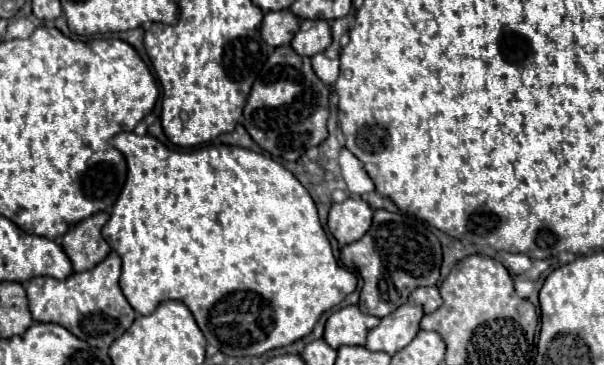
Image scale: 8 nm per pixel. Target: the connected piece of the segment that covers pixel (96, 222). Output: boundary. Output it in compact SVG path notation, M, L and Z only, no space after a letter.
M96 213L64 235L62 247L70 257L74 271L88 271L110 253L110 245L102 237L102 227L108 217L108 213Z

